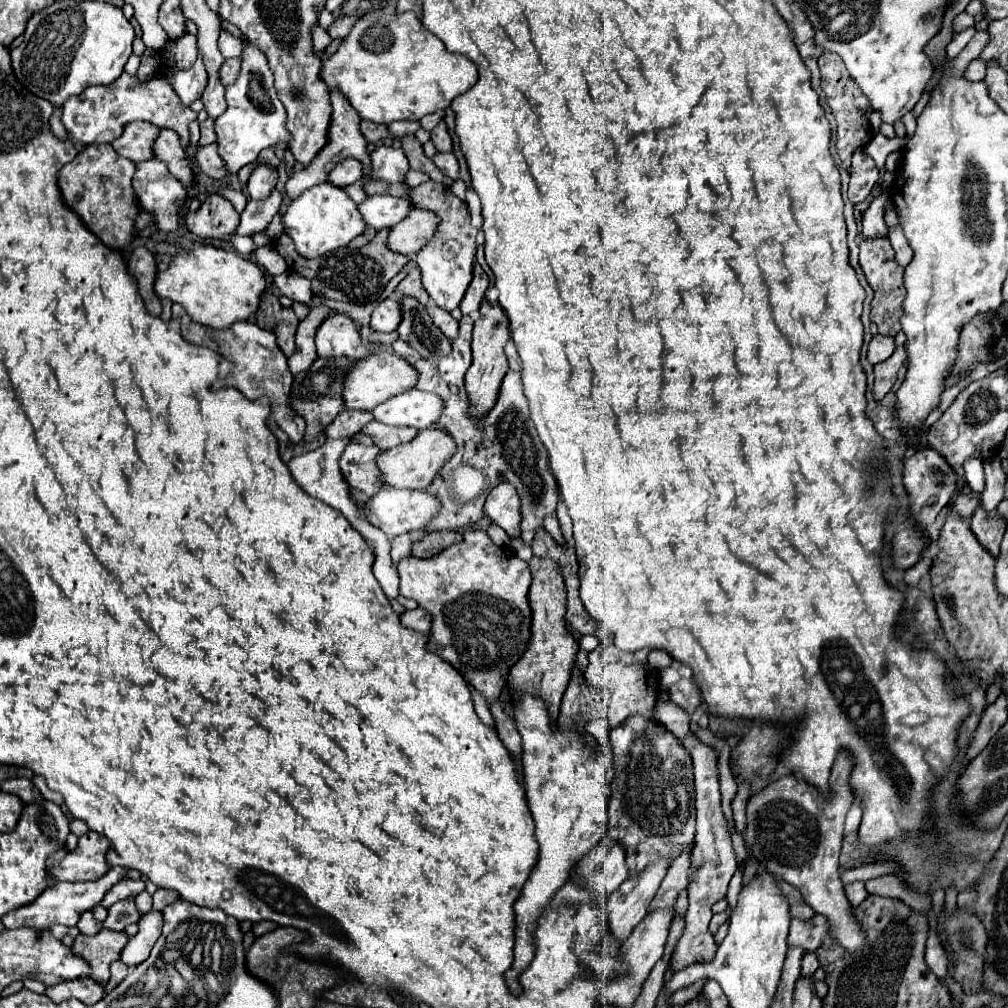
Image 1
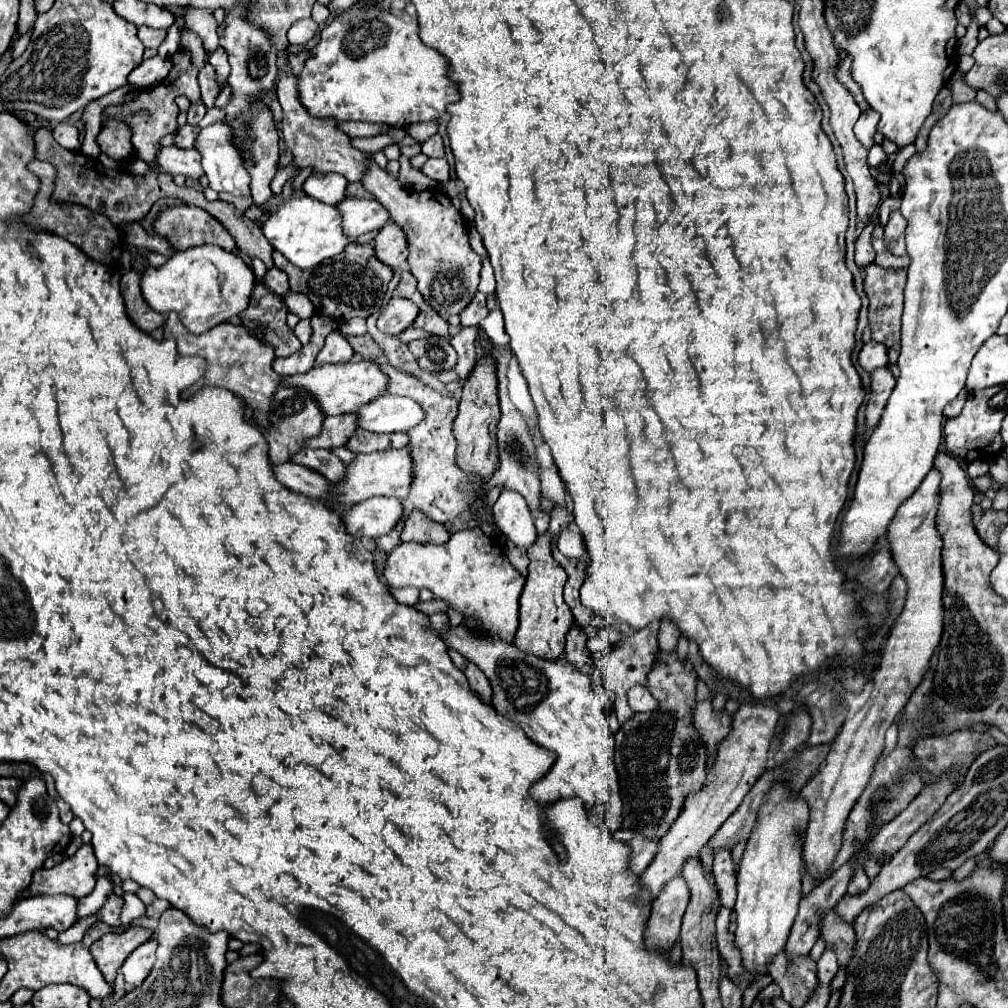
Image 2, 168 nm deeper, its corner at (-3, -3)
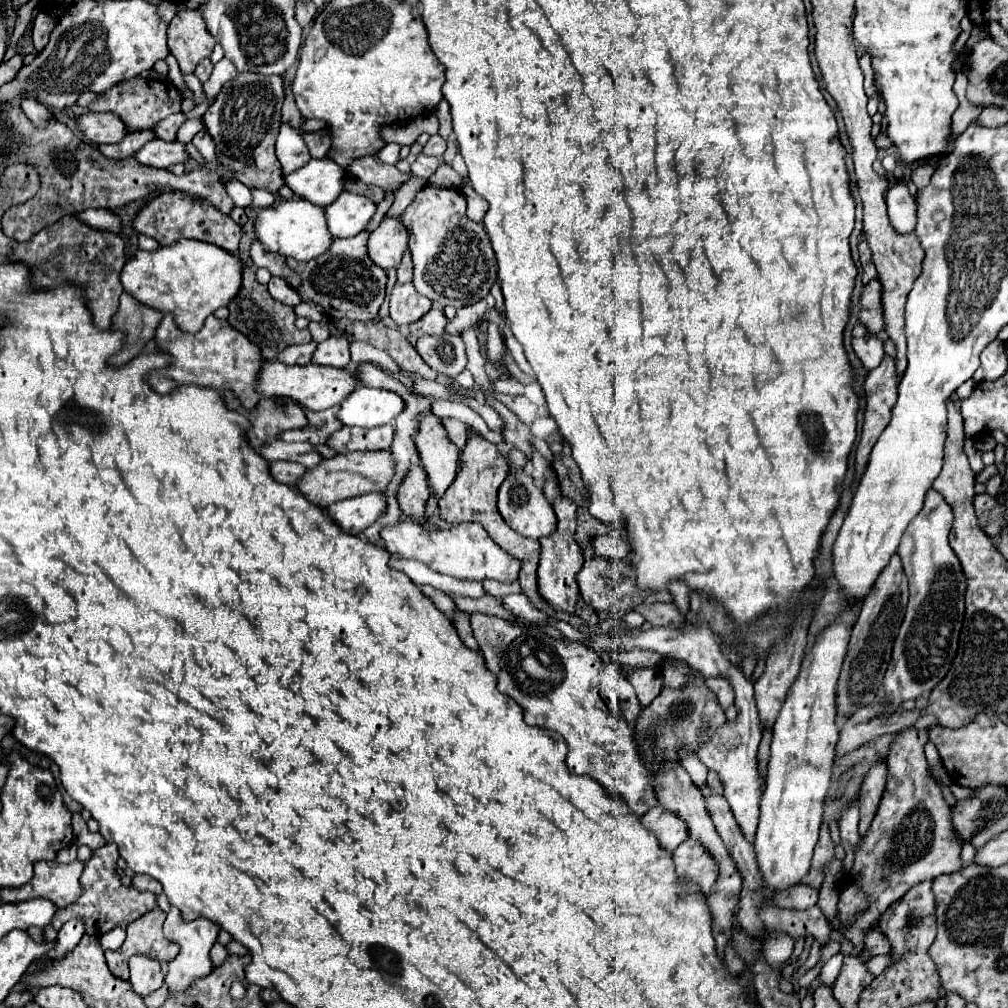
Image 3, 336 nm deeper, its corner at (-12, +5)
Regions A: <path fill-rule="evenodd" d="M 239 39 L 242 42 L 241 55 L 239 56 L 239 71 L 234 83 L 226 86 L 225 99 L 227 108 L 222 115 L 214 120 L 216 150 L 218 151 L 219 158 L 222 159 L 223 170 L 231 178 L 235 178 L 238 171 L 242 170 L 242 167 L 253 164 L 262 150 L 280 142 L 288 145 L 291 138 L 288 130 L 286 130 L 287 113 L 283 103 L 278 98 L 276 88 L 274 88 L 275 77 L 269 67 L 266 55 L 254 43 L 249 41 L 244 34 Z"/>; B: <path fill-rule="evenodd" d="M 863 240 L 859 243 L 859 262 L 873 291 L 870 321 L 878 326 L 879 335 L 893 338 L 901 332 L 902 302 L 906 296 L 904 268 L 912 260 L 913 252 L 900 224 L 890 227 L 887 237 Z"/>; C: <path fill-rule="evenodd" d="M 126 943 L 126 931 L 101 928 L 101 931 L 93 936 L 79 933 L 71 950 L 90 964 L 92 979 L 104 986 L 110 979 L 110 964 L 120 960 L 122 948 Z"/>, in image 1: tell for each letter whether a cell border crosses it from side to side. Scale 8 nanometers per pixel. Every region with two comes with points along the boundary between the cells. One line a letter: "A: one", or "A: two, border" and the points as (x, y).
A: one
B: two, border (887, 237), (893, 249), (895, 259), (904, 267)
C: one

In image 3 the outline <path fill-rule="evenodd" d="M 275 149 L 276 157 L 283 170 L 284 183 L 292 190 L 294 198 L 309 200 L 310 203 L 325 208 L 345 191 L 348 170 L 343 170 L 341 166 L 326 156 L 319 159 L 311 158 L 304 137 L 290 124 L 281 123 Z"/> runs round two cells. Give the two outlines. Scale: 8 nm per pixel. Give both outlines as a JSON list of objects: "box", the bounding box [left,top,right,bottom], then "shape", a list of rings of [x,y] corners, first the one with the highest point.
[{"box":[275,123,311,175],"shape":[[[281,123],[275,149],[284,175],[291,174],[311,160],[304,137],[288,123]]]},{"box":[284,157,348,208],"shape":[[[328,157],[311,158],[307,164],[284,175],[284,183],[294,193],[294,198],[309,200],[325,208],[345,191],[348,170],[343,170]]]}]

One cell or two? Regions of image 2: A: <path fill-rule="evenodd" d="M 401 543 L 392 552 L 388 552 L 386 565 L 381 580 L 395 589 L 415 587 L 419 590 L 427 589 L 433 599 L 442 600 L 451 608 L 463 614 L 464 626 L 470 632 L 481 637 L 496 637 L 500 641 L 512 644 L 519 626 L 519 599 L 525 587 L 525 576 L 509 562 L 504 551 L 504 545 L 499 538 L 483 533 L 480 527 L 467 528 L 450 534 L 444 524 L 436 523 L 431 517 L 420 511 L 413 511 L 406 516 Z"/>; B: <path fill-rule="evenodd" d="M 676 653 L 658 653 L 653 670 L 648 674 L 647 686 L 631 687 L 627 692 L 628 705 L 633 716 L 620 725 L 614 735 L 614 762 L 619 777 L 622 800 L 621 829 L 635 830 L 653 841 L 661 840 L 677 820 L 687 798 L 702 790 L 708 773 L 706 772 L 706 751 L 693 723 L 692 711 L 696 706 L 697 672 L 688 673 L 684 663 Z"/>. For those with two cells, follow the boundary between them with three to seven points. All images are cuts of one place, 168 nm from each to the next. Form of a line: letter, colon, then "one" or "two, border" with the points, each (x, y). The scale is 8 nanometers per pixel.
A: two, border (450, 534), (448, 539), (440, 544), (401, 541)
B: two, border (648, 686), (651, 695), (658, 702), (657, 707), (654, 710), (633, 713)

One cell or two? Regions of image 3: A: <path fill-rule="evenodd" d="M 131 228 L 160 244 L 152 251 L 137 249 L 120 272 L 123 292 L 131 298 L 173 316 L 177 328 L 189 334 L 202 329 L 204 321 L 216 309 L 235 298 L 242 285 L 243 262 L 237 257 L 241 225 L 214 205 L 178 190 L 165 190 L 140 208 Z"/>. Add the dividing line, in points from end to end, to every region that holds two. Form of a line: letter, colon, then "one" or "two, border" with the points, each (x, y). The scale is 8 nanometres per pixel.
A: two, border (160, 246), (171, 245), (180, 237), (184, 237), (218, 245), (235, 254)

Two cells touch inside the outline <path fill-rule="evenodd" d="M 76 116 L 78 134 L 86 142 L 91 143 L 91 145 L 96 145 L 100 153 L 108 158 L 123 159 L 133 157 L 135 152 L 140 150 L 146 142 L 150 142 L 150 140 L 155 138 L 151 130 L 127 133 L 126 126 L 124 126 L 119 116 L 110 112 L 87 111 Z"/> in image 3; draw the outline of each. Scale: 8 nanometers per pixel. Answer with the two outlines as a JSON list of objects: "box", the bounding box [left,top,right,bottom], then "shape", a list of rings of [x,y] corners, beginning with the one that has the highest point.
[{"box":[76,111,127,145],"shape":[[[87,111],[76,116],[78,134],[91,145],[120,143],[127,135],[126,126],[117,114]]]},{"box":[98,130,154,159],"shape":[[[151,130],[136,131],[127,133],[122,141],[113,144],[102,144],[98,147],[103,156],[113,159],[123,159],[133,157],[137,150],[140,150],[146,142],[150,142],[154,137]]]}]

